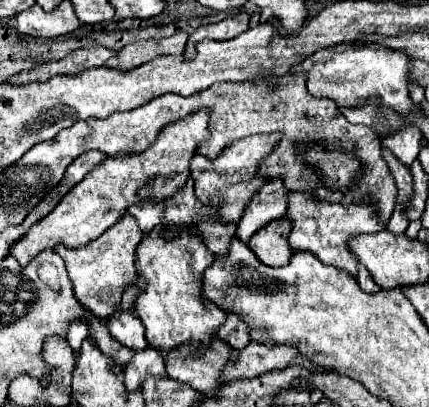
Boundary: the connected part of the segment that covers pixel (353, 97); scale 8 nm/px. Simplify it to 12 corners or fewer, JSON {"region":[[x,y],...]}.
{"region":[[338,45],[292,73],[336,105],[380,97],[412,115],[410,55]]}

